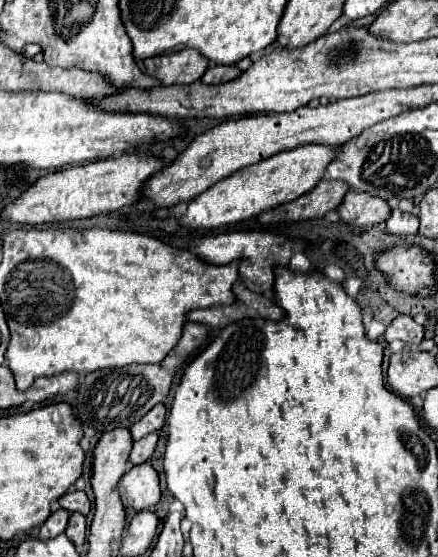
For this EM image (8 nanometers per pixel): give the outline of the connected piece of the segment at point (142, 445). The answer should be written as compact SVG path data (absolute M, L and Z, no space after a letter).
M149 433L147 437L135 441L135 443L133 443L133 451L131 451L129 461L131 461L133 465L143 463L143 461L149 461L151 455L153 455L153 451L155 451L157 441L159 441L159 433Z

